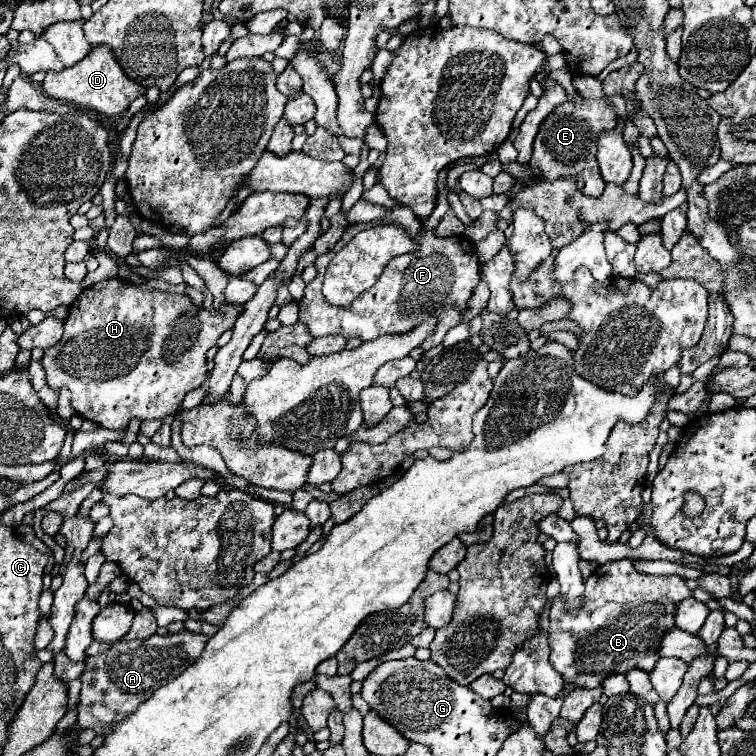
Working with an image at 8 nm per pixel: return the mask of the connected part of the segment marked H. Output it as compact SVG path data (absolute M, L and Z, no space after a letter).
M117 277L105 279L87 287L75 299L69 307L61 341L45 349L41 363L47 371L47 385L53 389L69 387L73 409L83 419L91 419L107 429L127 429L131 419L163 419L165 415L177 413L183 397L207 379L207 351L217 345L217 339L225 331L233 329L241 313L241 305L223 303L219 309L205 309L193 305L187 295L145 289Z

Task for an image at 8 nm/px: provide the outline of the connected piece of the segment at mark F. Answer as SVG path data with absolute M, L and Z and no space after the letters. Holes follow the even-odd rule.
M395 205L395 209L389 211L389 223L401 225L407 229L411 235L419 235L419 251L411 255L401 255L389 261L389 265L383 269L381 277L377 283L369 289L363 291L361 297L353 299L349 307L333 307L325 301L321 293L323 285L323 275L333 259L359 231L369 229L373 225L383 223L383 219L371 221L371 223L355 223L345 229L341 239L335 243L331 251L325 255L317 257L317 279L311 281L305 289L305 297L301 303L301 313L299 321L303 321L313 337L323 337L323 335L343 335L343 337L357 337L361 341L373 341L379 335L395 335L395 333L407 333L413 327L417 327L421 321L425 321L429 315L435 315L439 319L439 325L435 333L421 345L421 349L429 351L431 347L437 347L445 333L461 323L463 309L467 305L467 299L471 297L475 285L479 283L479 257L475 253L475 247L469 239L461 237L437 237L433 231L423 229L421 219L405 205ZM425 235L425 237L421 237Z

